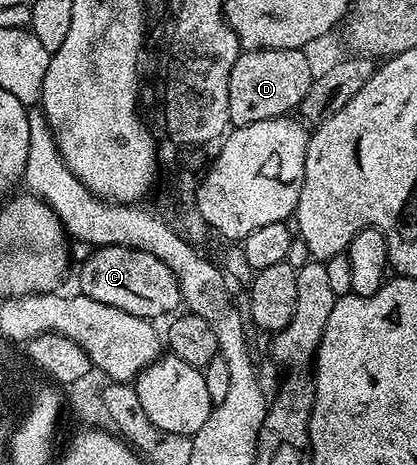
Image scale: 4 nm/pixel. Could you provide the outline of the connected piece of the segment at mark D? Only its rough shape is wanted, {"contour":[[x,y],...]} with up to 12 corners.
{"contour":[[248,49],[228,79],[231,126],[293,114],[300,49]]}

